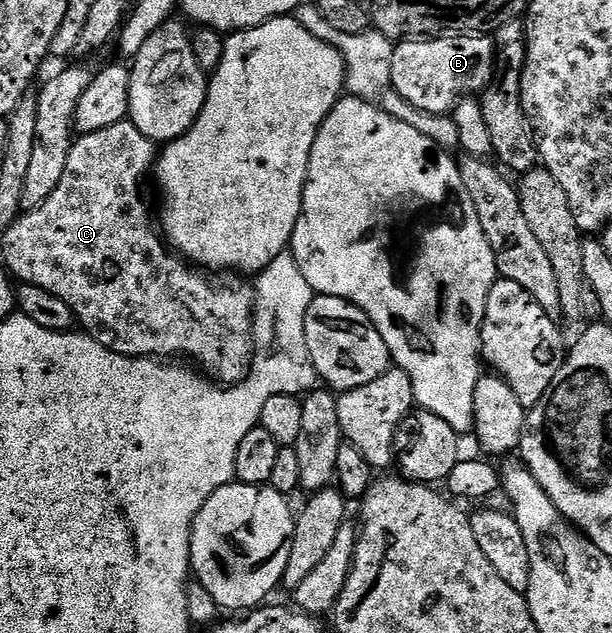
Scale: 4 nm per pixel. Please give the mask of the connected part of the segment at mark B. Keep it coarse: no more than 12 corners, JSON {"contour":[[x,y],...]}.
{"contour":[[488,34],[401,40],[391,87],[444,116],[492,80]]}

